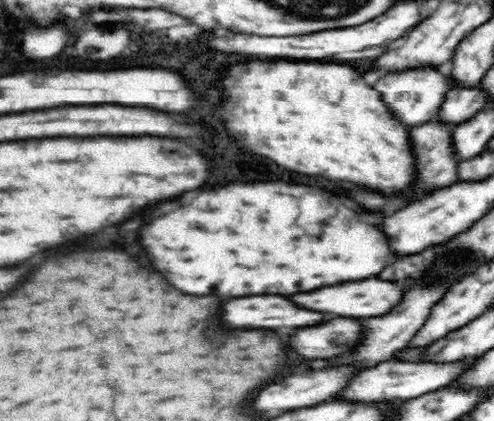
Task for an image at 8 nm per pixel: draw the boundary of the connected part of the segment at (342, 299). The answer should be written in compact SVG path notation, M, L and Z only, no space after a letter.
M366 278L366 280L358 280L358 282L342 282L342 284L334 284L334 286L324 286L312 292L298 292L292 294L290 300L294 304L298 304L300 308L308 308L308 310L316 310L316 312L328 312L328 314L336 314L336 316L354 316L354 318L366 318L366 316L382 316L386 314L386 310L390 310L392 306L396 306L402 300L402 290L400 286L386 282L386 280L378 280L378 278Z

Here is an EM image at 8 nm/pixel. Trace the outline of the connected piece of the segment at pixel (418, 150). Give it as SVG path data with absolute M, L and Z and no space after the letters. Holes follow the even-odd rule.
M430 120L418 126L409 127L409 143L411 144L412 154L414 154L414 162L416 162L416 180L412 192L420 194L420 192L430 192L436 188L444 188L450 186L457 180L457 160L453 153L453 144L451 143L451 132L454 128L452 124L442 123L436 120ZM454 178L454 180L450 180Z

